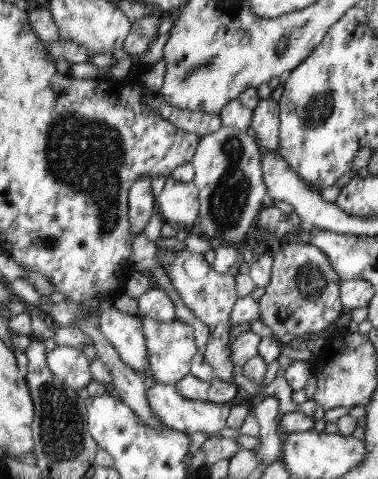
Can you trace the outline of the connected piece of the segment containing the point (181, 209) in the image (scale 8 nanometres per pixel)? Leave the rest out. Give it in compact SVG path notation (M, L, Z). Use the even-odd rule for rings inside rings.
M167 178L163 191L155 197L157 211L164 221L189 229L198 221L198 196L198 188L193 182L181 183Z

